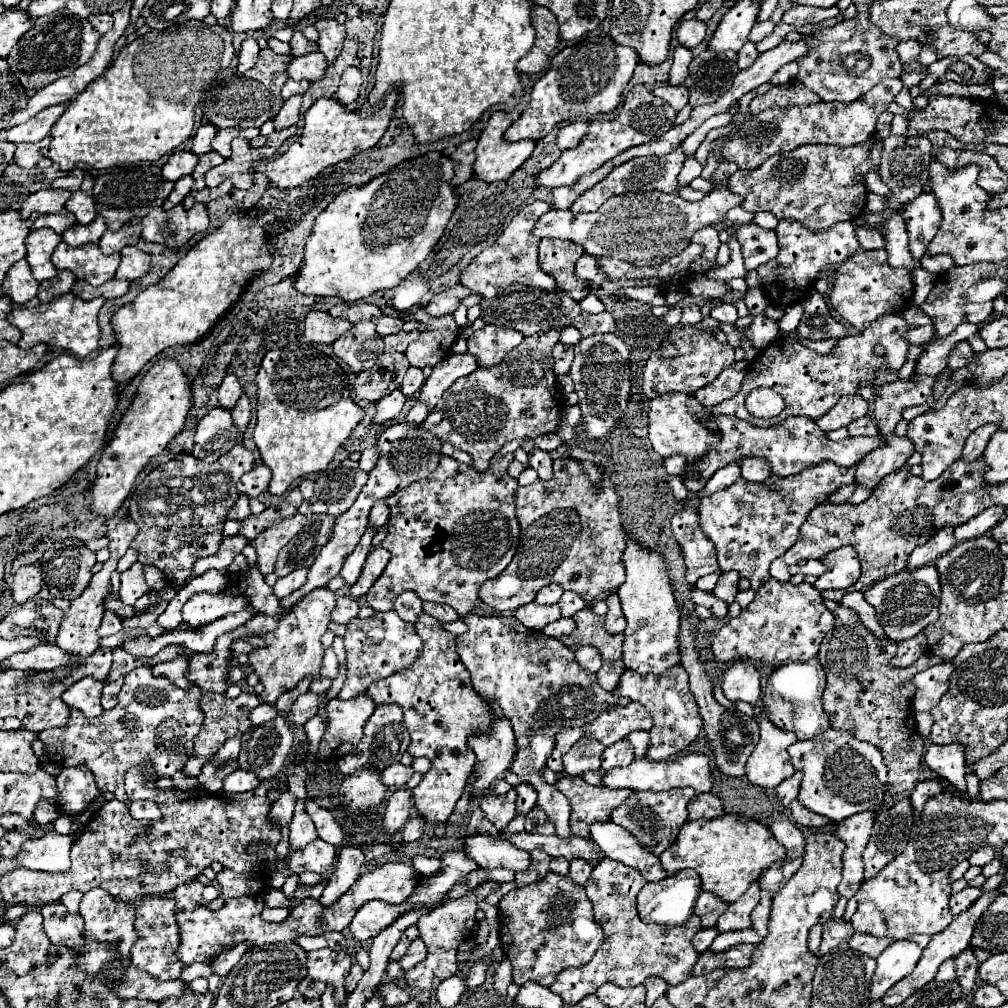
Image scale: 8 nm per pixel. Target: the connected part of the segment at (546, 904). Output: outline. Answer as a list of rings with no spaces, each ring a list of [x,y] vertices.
[[[548,872],[544,880],[508,892],[500,900],[498,910],[500,910],[500,948],[512,962],[512,980],[520,986],[526,982],[550,986],[556,980],[556,974],[562,972],[564,968],[576,968],[588,964],[588,960],[602,944],[602,928],[594,920],[592,904],[584,888],[574,884],[570,876],[556,876]]]

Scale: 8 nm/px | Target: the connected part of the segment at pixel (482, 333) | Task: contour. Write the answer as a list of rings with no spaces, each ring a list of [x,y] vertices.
[[[484,326],[482,330],[474,332],[468,340],[468,354],[472,354],[482,368],[496,366],[504,360],[504,356],[518,346],[524,336],[512,328],[500,326]]]

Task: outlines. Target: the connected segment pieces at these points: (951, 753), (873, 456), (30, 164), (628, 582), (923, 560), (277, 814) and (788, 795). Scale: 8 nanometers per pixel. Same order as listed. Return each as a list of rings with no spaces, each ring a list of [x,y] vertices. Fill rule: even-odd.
[[[932,744],[924,754],[926,764],[938,774],[944,776],[950,786],[954,786],[960,794],[966,792],[966,764],[964,764],[964,748],[960,744],[936,746]]]
[[[892,432],[882,438],[884,438],[884,444],[868,452],[868,456],[864,456],[864,460],[856,470],[856,482],[868,488],[876,488],[876,484],[884,476],[900,470],[908,460],[908,456],[914,452],[914,444],[906,436],[898,436]]]
[[[16,148],[14,160],[22,168],[34,168],[42,160],[42,154],[40,154],[40,148],[24,148],[24,150]]]
[[[628,538],[622,560],[626,568],[626,580],[616,590],[616,594],[622,600],[624,618],[628,622],[622,644],[624,666],[640,674],[662,674],[668,668],[680,664],[680,648],[678,648],[680,610],[672,596],[672,586],[668,580],[664,560],[658,552],[650,552]]]
[[[944,528],[942,532],[936,532],[924,546],[916,548],[906,562],[906,570],[914,570],[926,564],[936,564],[936,560],[940,556],[944,556],[946,552],[950,552],[956,546],[956,538],[954,538],[954,528]]]
[[[282,792],[280,798],[270,808],[270,814],[268,814],[270,824],[274,828],[288,826],[292,820],[292,814],[294,814],[294,804],[296,804],[296,798],[290,792]]]
[[[794,772],[788,780],[784,780],[784,782],[780,782],[778,786],[776,786],[776,794],[778,794],[778,798],[780,798],[780,802],[788,808],[790,806],[790,802],[798,796],[798,788],[800,788],[800,782],[802,782],[802,772]]]

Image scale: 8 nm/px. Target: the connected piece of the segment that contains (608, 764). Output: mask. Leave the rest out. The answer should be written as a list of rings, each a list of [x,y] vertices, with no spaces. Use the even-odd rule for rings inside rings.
[[[624,740],[608,746],[602,754],[602,770],[612,770],[612,768],[620,768],[620,766],[628,766],[634,760],[632,748],[630,744],[626,744]]]

